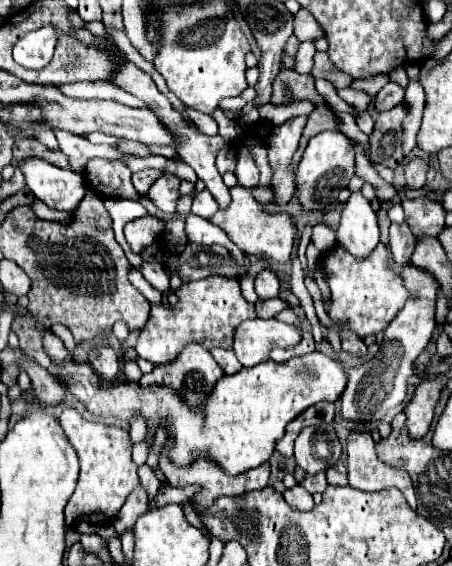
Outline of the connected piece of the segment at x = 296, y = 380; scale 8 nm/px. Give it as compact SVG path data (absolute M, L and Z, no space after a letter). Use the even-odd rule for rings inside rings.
M36 324L36 328L44 332L44 352L52 358L52 364L60 368L58 380L68 386L72 396L76 396L96 416L116 416L124 422L130 422L134 416L142 416L148 430L146 438L150 450L154 448L156 428L162 422L166 428L166 442L172 442L168 456L172 464L180 468L188 468L200 456L216 462L232 476L262 466L270 460L288 422L316 402L334 402L342 394L346 382L342 364L316 350L300 358L290 358L288 362L268 360L252 368L242 368L232 376L224 376L216 382L206 402L194 408L178 398L168 386L156 384L142 388L138 382L126 378L116 378L108 386L102 386L100 374L88 364L76 364L64 342L52 330L46 330L42 324Z

